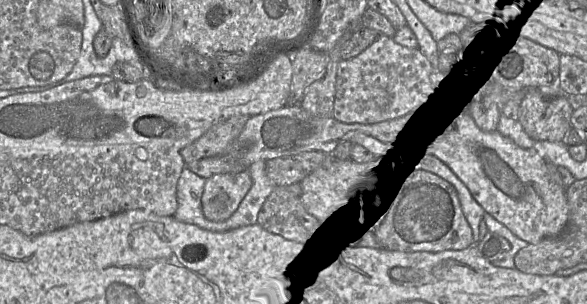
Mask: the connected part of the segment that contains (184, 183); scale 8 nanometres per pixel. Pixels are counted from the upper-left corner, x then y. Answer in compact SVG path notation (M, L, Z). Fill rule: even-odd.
M185 166L177 183L178 207L173 217L176 220L194 224L200 228L208 230L200 220L203 219L210 223L224 223L225 221L215 222L208 220L202 211L201 198L204 191L206 179L192 172Z

